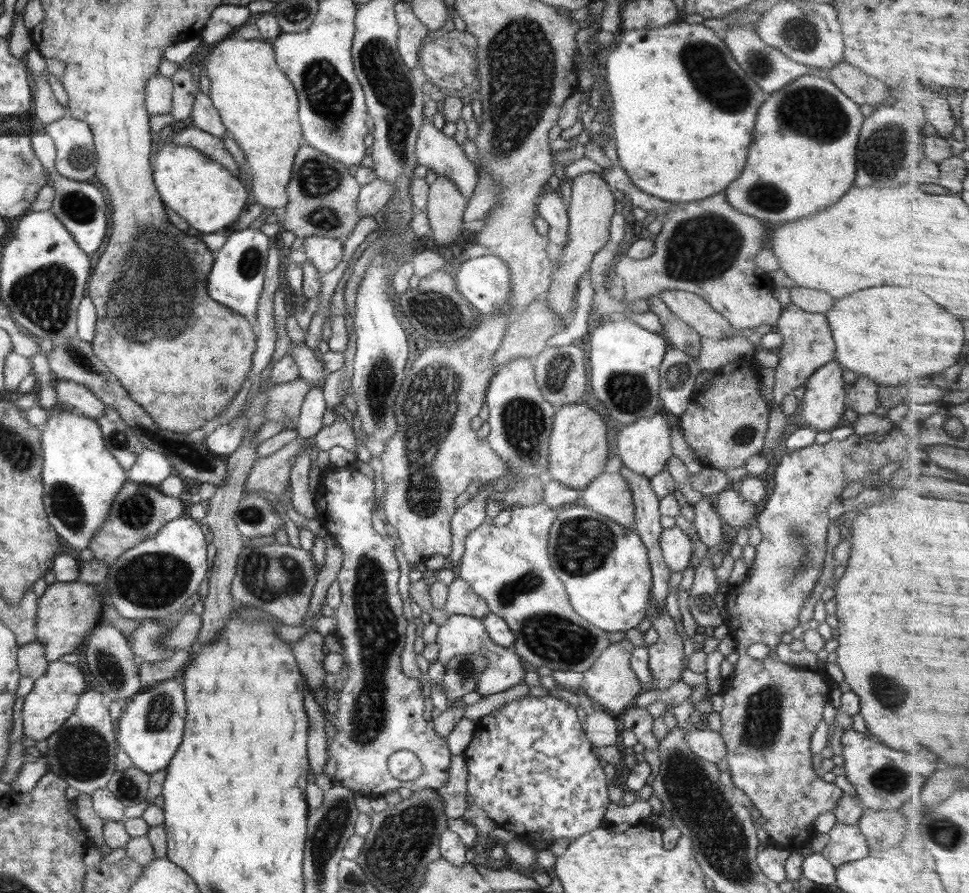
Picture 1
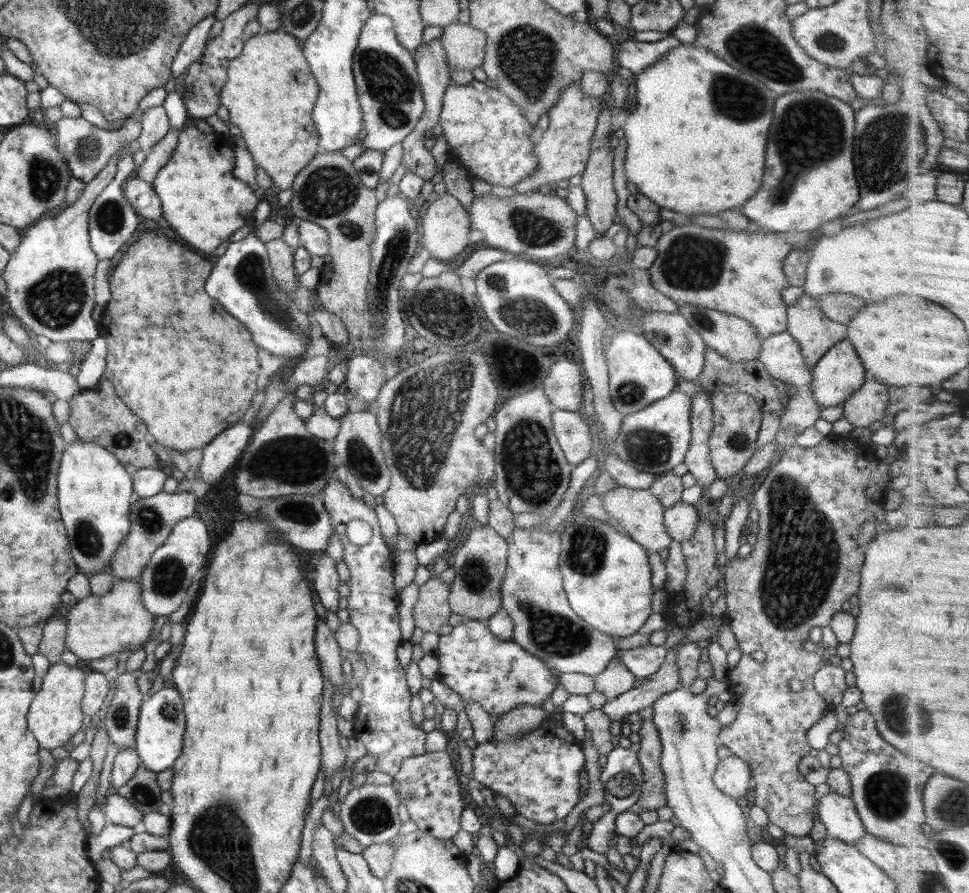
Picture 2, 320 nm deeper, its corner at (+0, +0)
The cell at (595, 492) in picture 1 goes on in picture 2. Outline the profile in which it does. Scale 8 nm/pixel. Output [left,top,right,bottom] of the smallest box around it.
[601,485,673,553]

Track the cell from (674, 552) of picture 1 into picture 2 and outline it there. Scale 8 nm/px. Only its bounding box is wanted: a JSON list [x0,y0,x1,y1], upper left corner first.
[664,500,698,544]

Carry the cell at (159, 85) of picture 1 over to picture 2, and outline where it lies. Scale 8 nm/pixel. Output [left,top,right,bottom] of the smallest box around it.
[138,105,171,153]

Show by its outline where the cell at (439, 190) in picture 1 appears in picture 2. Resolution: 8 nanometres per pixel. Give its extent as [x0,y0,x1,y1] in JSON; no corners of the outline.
[422,193,471,261]

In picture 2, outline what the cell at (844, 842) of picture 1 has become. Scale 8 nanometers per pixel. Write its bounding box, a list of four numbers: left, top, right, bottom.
[818,792,866,844]

